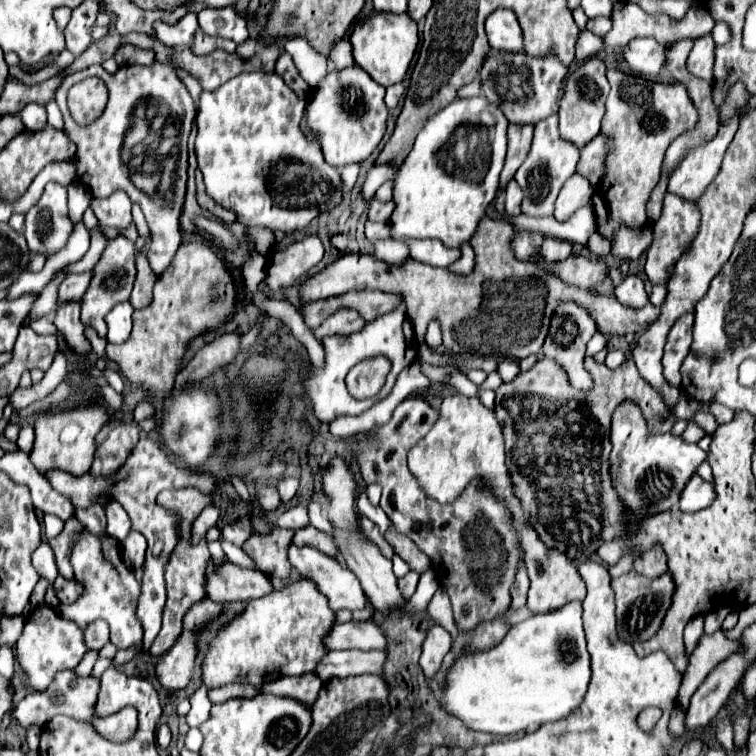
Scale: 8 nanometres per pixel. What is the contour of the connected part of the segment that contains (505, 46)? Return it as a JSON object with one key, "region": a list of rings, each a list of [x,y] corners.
{"region":[[[496,10],[494,14],[490,14],[486,22],[486,34],[494,50],[518,52],[524,48],[522,28],[512,10]]]}

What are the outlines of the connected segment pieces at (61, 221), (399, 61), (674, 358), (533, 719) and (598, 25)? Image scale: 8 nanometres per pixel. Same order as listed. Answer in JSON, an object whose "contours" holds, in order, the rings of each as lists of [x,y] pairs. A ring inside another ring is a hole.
{"contours":[[[[58,182],[46,184],[40,200],[28,210],[24,222],[24,238],[32,254],[52,256],[62,250],[72,234],[68,216],[68,194]]],[[[374,12],[366,20],[356,24],[350,42],[354,48],[356,64],[362,66],[378,84],[392,86],[402,82],[410,68],[410,62],[418,48],[418,26],[408,14],[396,16],[396,14]]],[[[688,312],[676,320],[668,334],[668,342],[664,348],[664,378],[670,386],[680,386],[680,362],[686,358],[690,344],[692,344],[692,324],[694,314]]],[[[570,602],[560,610],[530,616],[510,628],[500,644],[488,652],[464,656],[448,672],[448,686],[442,692],[442,706],[458,716],[468,728],[490,734],[516,734],[532,726],[558,722],[570,716],[584,700],[590,682],[590,654],[582,626],[582,602]]],[[[598,16],[598,18],[590,18],[586,24],[586,30],[594,32],[596,36],[606,36],[606,32],[612,28],[612,18],[606,16]]]]}

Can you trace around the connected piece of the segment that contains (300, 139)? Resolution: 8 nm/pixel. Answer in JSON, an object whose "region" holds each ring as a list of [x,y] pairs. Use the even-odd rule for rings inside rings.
{"region":[[[242,72],[214,92],[202,92],[196,114],[196,156],[204,174],[206,194],[220,206],[232,210],[240,224],[262,226],[292,234],[306,228],[322,212],[344,202],[340,170],[330,166],[316,140],[308,140],[300,122],[306,100],[298,98],[276,72]]]}

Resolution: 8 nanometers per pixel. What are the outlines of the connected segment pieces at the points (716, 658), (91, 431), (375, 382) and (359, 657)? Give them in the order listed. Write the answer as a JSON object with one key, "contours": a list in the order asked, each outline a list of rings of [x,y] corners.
{"contours":[[[[712,634],[712,636],[702,636],[696,650],[690,656],[690,666],[684,672],[684,682],[680,686],[680,708],[686,710],[690,696],[696,692],[696,688],[704,682],[706,674],[718,666],[718,662],[722,662],[724,658],[728,658],[728,654],[738,652],[741,646],[740,640],[728,640],[720,634]]],[[[102,406],[76,408],[76,410],[68,410],[60,414],[40,414],[34,424],[36,440],[34,440],[34,450],[30,454],[32,464],[40,472],[50,468],[62,468],[76,476],[86,474],[92,466],[92,458],[96,452],[94,438],[106,422],[108,422],[108,414]]],[[[384,356],[362,360],[346,376],[348,392],[354,398],[372,398],[384,386],[388,372],[390,372],[390,360],[386,360]]],[[[338,650],[322,658],[316,674],[328,682],[328,678],[344,678],[358,674],[382,674],[386,662],[386,650]]]]}

